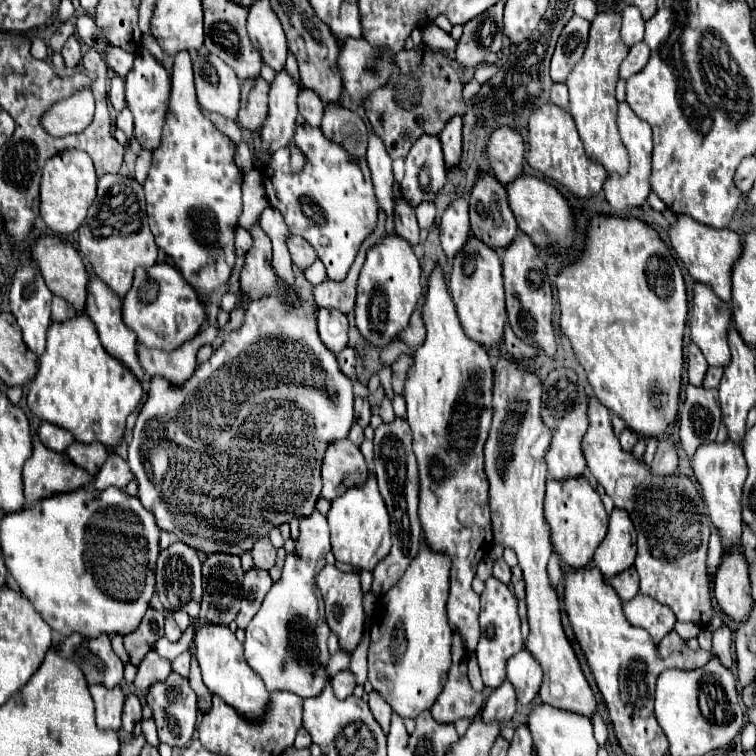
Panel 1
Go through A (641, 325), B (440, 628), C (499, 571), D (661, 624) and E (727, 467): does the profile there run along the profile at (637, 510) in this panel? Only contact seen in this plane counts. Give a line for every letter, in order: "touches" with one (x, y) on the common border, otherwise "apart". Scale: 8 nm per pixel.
A: touches (602, 404)
B: apart
C: apart
D: touches (661, 603)
E: touches (703, 501)

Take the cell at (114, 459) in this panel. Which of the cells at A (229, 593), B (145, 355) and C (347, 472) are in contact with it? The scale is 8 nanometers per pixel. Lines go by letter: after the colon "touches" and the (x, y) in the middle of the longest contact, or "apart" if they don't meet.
A: apart
B: apart
C: apart

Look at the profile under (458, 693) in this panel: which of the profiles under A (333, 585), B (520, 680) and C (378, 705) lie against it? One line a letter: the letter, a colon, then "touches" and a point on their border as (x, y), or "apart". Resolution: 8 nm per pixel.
A: apart
B: apart
C: apart

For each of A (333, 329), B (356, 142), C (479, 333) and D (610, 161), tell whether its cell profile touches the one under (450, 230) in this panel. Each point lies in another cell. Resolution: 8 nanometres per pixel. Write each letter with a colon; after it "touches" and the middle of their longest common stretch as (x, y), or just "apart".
A: apart
B: apart
C: touches (462, 246)
D: apart

